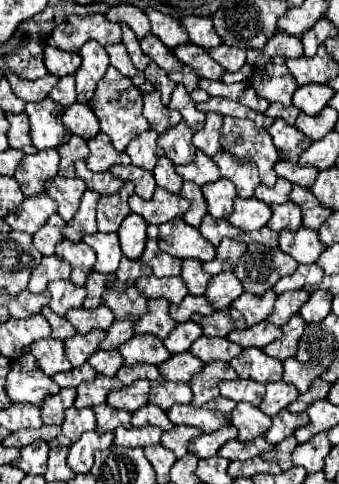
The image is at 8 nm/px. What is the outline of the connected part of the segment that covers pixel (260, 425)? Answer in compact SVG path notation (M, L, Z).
M238 403L234 413L232 413L230 423L234 427L238 427L238 431L240 431L238 439L246 443L246 441L252 441L252 439L264 435L270 429L272 419L266 413L262 413L258 407L254 407L254 405Z

